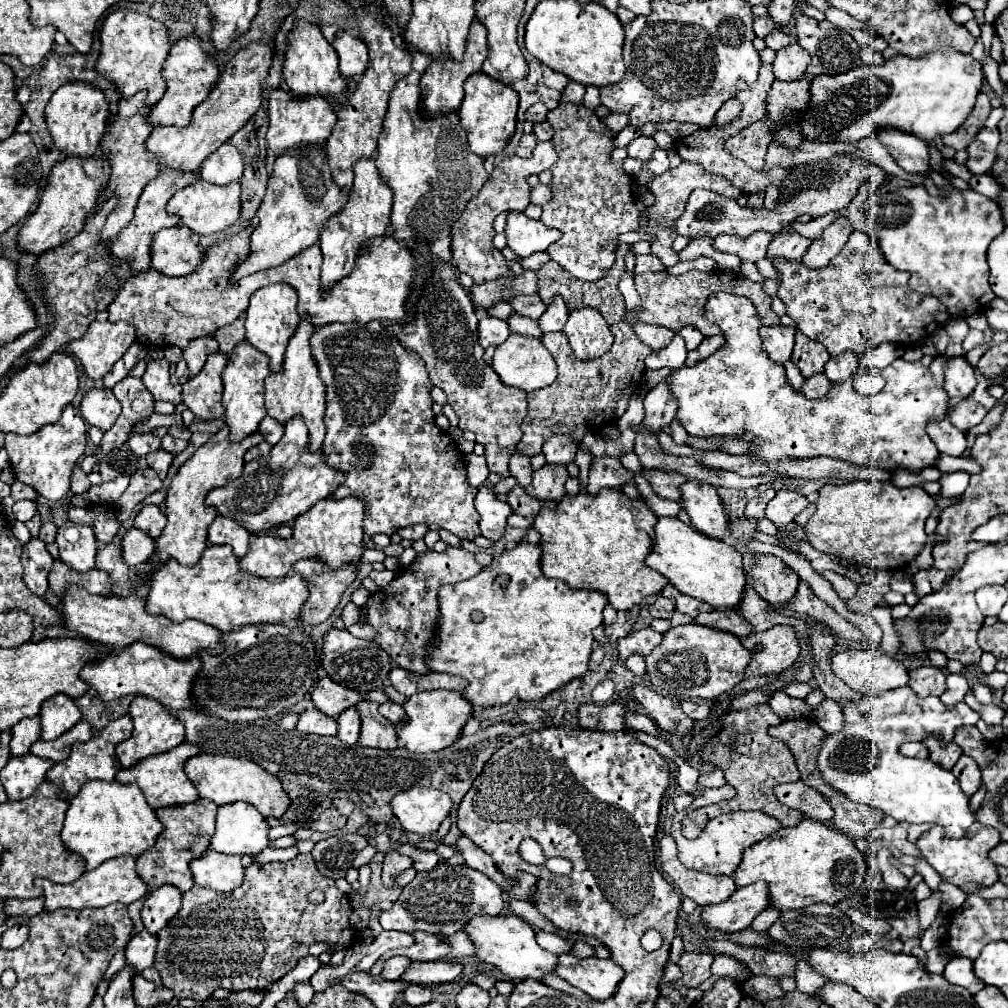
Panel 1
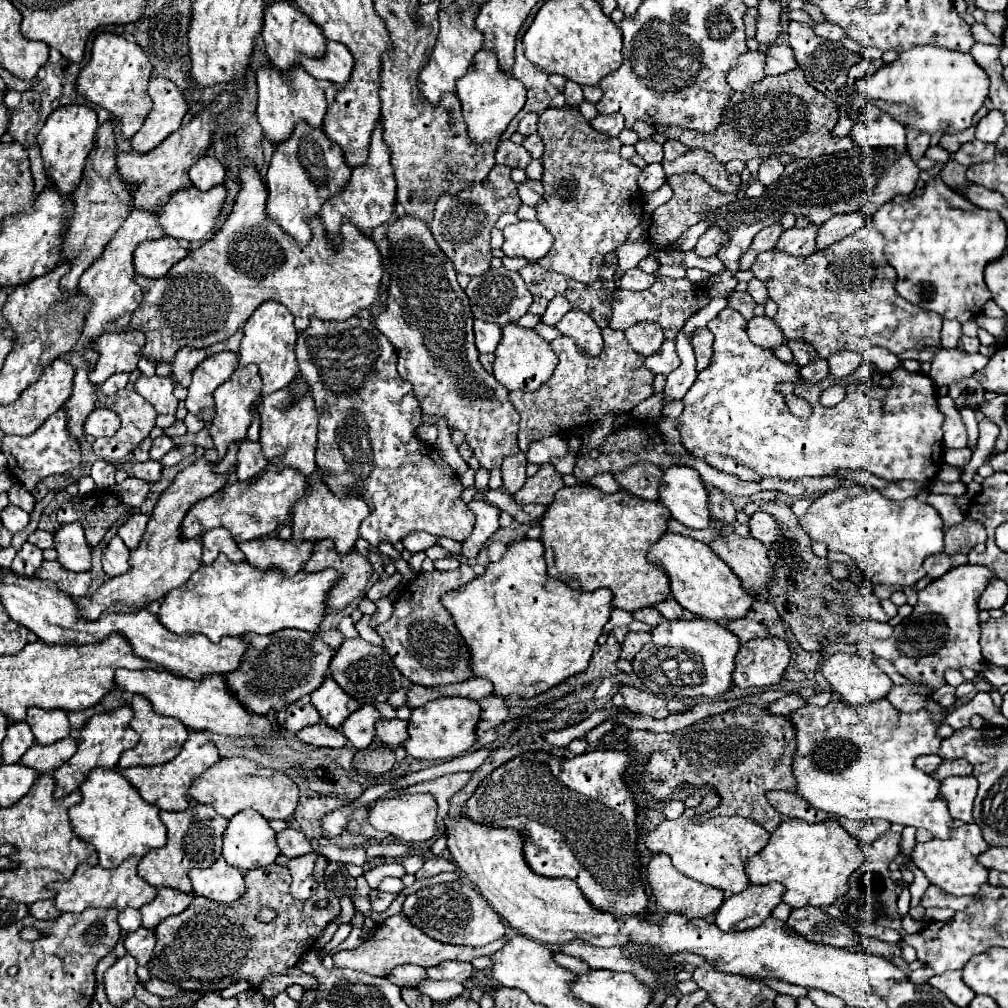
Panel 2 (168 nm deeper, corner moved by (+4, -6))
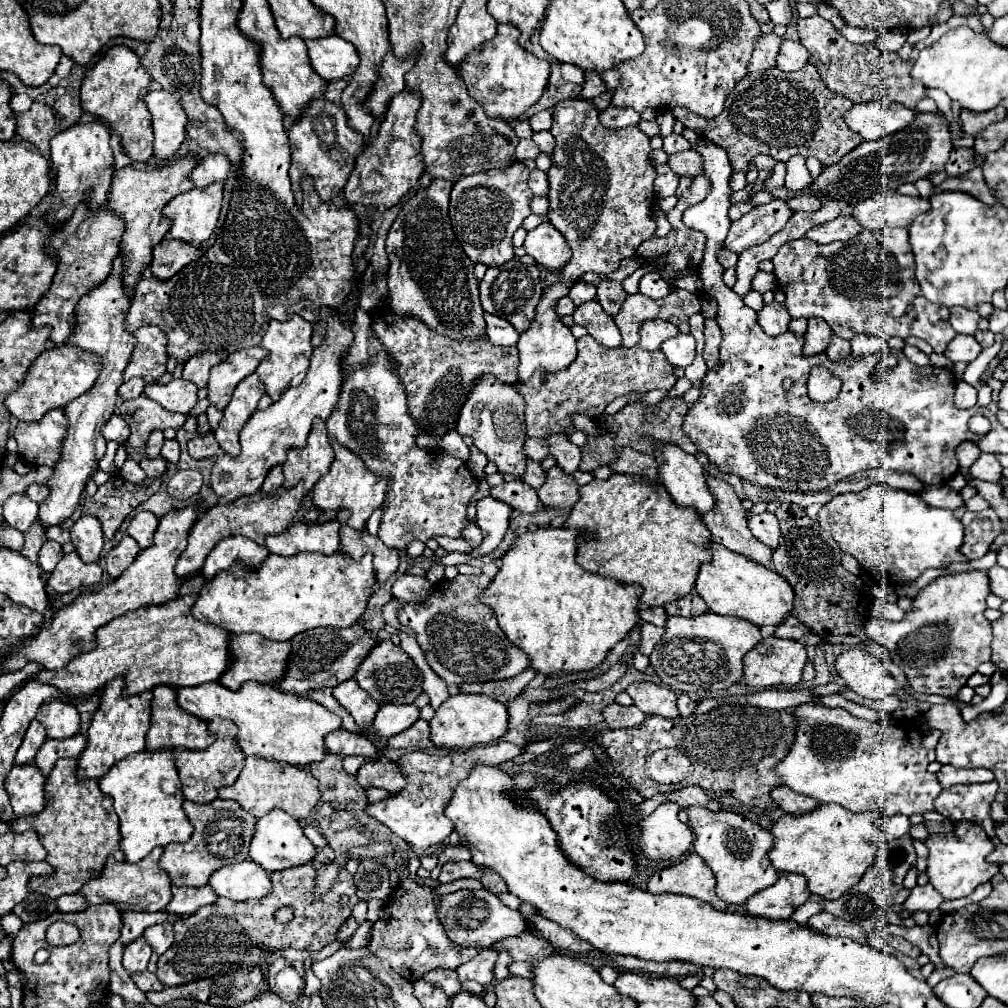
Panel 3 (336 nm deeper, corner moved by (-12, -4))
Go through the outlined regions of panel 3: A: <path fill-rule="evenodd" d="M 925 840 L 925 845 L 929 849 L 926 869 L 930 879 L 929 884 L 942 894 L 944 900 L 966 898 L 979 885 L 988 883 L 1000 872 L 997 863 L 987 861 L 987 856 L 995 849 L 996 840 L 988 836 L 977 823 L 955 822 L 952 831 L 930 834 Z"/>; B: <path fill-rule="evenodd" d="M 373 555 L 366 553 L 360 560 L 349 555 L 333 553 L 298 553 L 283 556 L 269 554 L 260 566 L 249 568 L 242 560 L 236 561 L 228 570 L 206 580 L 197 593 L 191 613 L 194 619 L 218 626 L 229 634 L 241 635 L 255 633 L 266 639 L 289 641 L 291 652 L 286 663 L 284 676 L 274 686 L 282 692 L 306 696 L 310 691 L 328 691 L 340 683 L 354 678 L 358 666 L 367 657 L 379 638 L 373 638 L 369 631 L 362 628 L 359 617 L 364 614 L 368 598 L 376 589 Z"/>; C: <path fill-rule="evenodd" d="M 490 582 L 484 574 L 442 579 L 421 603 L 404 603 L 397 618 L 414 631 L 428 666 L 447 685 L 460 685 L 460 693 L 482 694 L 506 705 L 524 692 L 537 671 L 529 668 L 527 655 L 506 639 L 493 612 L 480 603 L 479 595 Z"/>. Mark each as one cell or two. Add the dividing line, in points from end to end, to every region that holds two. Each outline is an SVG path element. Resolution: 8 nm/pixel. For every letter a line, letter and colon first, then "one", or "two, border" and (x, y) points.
A: one
B: two, border (358, 622), (356, 621), (345, 627), (321, 626), (308, 628), (294, 634), (288, 640)
C: two, border (528, 668), (526, 667), (508, 678), (488, 680), (486, 682), (464, 682), (460, 685)

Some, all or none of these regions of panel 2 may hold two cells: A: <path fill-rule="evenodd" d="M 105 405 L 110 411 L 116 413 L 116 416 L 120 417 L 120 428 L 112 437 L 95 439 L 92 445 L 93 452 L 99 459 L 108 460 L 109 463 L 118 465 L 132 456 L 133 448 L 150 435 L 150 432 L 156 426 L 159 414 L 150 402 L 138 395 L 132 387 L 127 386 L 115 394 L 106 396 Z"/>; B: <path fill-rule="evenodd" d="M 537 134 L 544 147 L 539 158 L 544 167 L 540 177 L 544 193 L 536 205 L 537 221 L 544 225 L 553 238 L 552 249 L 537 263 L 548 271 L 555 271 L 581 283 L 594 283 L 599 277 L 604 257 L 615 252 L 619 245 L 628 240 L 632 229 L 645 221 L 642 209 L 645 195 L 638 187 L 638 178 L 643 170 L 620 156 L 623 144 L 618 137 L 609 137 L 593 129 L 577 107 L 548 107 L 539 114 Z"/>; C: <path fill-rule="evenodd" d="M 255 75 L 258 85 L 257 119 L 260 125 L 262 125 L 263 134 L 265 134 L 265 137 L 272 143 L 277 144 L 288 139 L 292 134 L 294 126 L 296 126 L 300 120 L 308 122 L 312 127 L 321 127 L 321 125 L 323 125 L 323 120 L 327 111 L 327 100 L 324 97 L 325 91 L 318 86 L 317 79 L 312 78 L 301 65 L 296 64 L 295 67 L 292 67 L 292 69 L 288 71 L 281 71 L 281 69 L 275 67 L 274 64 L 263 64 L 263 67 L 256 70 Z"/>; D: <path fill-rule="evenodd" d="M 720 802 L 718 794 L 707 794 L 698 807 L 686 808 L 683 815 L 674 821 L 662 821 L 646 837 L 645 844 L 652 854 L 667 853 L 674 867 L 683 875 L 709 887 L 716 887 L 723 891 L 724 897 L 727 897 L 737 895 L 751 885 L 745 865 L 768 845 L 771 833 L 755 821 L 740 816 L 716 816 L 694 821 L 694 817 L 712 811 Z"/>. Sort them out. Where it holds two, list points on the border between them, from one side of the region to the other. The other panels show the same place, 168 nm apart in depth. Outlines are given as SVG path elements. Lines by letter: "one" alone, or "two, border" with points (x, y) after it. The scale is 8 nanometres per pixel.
A: one
B: one
C: one
D: one

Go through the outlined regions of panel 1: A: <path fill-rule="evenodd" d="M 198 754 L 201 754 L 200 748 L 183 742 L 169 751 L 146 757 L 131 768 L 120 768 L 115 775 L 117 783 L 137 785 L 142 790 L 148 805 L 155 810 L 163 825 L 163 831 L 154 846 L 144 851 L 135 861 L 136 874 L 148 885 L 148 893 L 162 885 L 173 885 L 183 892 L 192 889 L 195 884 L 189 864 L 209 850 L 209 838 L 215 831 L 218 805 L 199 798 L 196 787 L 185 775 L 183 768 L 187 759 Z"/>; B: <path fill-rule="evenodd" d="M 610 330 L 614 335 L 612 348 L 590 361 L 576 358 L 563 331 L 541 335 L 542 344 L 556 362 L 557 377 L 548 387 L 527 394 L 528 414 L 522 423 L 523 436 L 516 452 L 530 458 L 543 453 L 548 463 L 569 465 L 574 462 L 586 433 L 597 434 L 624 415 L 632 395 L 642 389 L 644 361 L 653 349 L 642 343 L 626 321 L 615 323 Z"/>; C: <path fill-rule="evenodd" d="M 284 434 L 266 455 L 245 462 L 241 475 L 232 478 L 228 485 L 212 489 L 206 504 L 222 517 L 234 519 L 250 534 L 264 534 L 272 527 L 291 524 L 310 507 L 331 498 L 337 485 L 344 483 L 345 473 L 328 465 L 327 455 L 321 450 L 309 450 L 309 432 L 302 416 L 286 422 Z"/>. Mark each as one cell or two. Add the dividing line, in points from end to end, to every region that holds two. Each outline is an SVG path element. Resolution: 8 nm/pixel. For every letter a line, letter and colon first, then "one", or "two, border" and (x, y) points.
A: two, border (199, 798), (191, 802), (164, 806), (155, 810)
B: two, border (578, 444), (567, 435), (557, 434), (544, 441), (542, 452)
C: one

